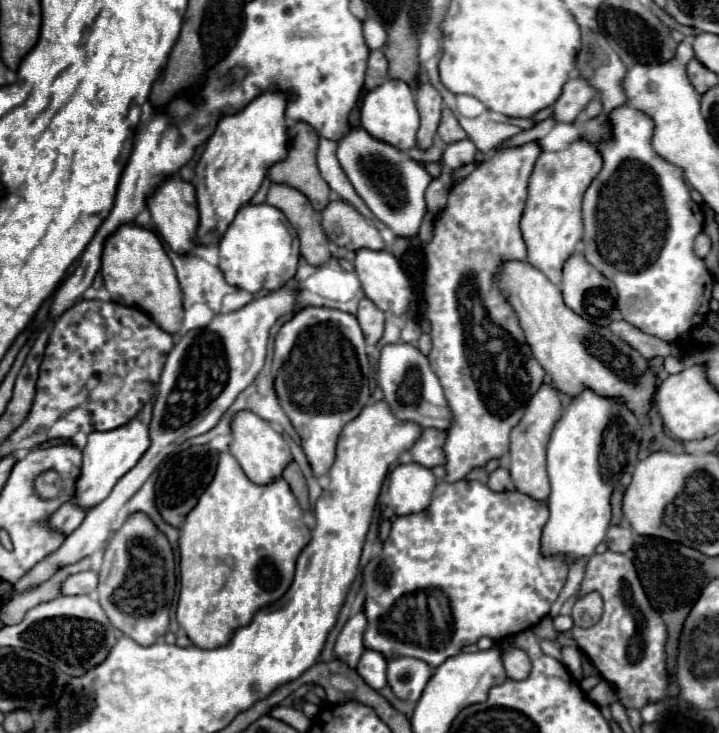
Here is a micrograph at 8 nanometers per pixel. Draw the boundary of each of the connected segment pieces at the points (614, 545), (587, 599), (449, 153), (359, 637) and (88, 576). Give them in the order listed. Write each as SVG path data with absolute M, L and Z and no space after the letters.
M610 526L606 532L606 540L608 548L612 552L628 552L632 548L634 542L634 532L628 526Z
M588 592L584 596L578 596L572 606L574 626L580 626L580 628L594 626L600 620L602 610L604 610L604 602L598 592Z
M470 140L448 144L444 148L444 166L450 170L458 170L460 166L474 162L474 154L476 154L476 146Z
M360 610L358 614L354 614L342 628L334 652L338 658L342 658L344 662L348 662L348 666L356 666L362 652L364 652L364 630L368 626L368 620L364 616L364 610Z
M80 572L80 574L74 574L70 576L64 586L62 586L62 594L70 596L70 594L92 594L96 590L96 578L98 578L98 572Z

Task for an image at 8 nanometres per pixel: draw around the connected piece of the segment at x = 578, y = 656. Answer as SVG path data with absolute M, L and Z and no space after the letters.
M564 646L560 662L570 670L576 680L582 678L582 652L578 650L578 646Z

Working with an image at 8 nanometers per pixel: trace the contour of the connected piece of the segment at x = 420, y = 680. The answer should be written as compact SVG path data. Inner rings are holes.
M396 656L388 660L388 684L394 690L394 694L408 702L418 702L420 694L424 692L424 686L434 674L434 668L430 668L426 662L410 656Z

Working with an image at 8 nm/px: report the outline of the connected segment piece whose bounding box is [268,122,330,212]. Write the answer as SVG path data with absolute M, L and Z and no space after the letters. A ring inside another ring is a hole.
M296 122L288 128L288 156L280 162L276 162L272 168L268 168L268 178L278 184L288 184L296 190L300 190L310 202L314 210L324 210L330 202L330 186L324 182L324 178L318 172L316 166L316 148L318 148L318 134L308 126L306 122Z

